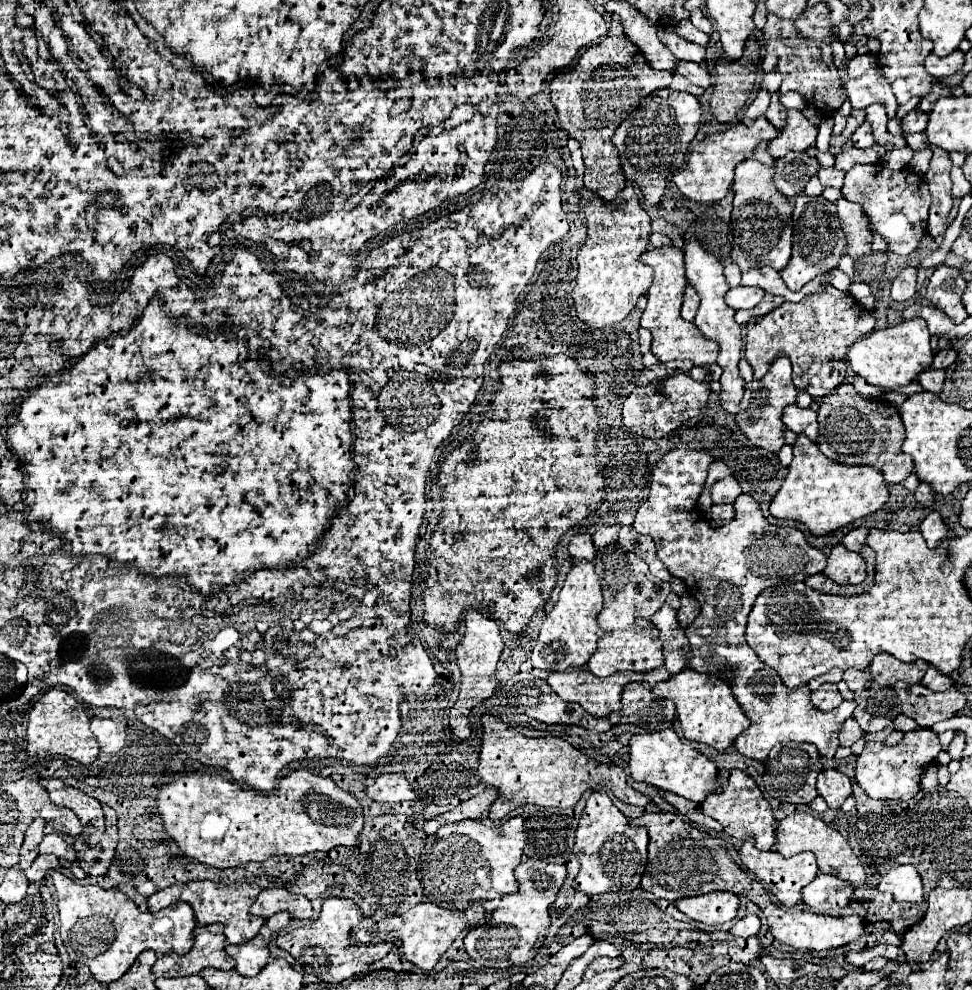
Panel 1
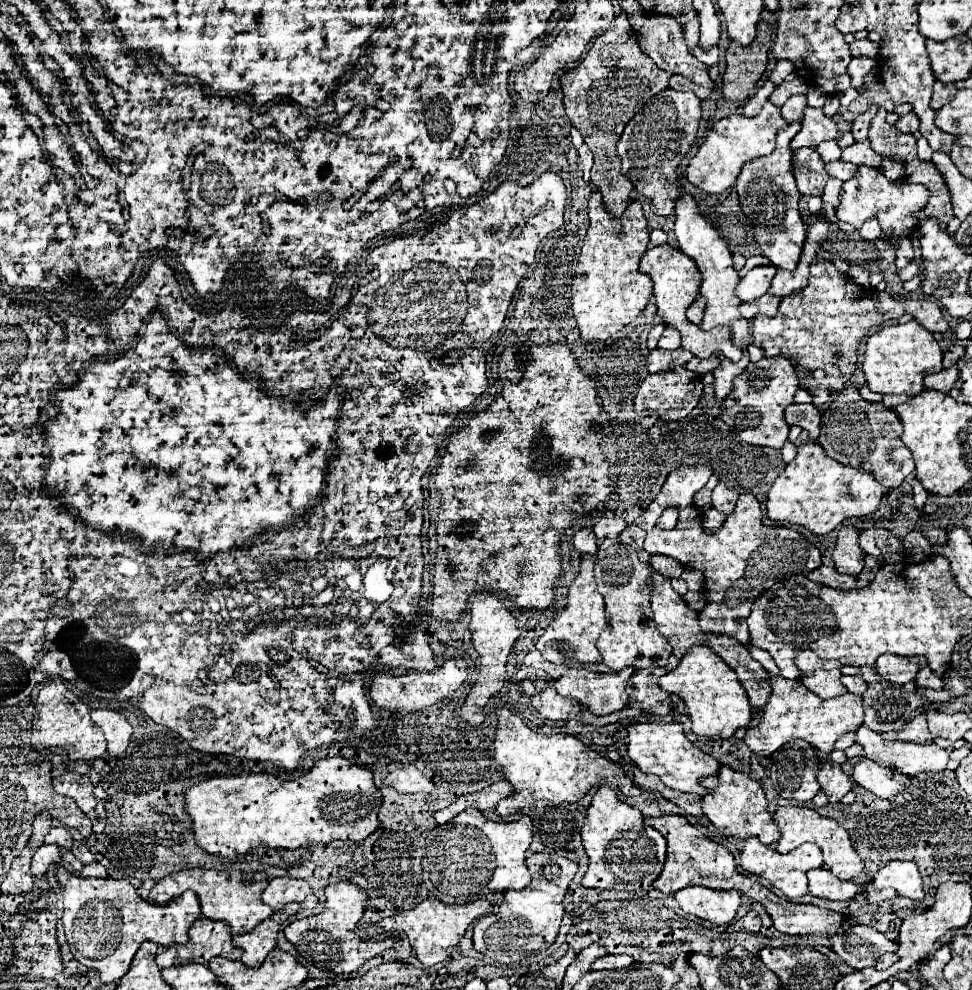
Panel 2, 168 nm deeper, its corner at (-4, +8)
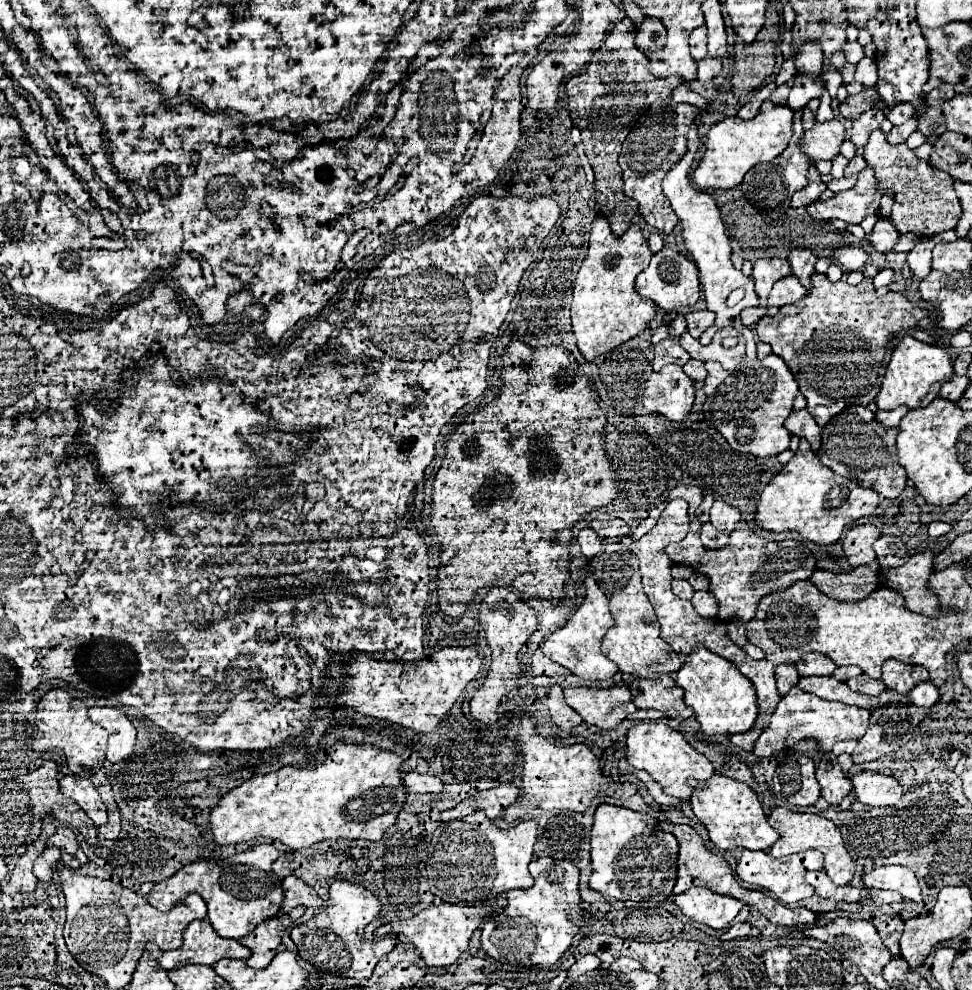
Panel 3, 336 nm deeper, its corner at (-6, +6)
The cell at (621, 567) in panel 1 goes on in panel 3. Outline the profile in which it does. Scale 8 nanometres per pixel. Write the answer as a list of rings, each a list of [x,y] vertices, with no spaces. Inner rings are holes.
[[[610,543],[596,557],[592,577],[600,585],[604,595],[610,599],[610,613],[614,617],[614,627],[607,631],[602,639],[602,653],[610,661],[614,661],[622,673],[634,673],[644,677],[648,673],[678,671],[682,667],[682,661],[672,651],[672,647],[660,639],[660,625],[656,621],[652,603],[642,591],[642,579],[640,579],[636,555],[624,549],[620,543]]]

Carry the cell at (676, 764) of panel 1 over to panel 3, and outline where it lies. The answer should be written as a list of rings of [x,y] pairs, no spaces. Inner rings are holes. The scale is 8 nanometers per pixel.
[[[664,723],[634,725],[626,737],[626,759],[632,767],[648,771],[654,777],[654,781],[662,785],[666,795],[672,795],[678,799],[688,799],[692,795],[692,787],[688,785],[690,777],[698,781],[706,781],[708,777],[714,775],[712,763],[702,753],[694,751],[680,731]]]

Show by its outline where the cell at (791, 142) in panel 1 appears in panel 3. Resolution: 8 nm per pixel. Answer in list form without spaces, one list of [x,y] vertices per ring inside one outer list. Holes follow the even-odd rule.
[[[838,119],[816,123],[802,137],[802,151],[812,159],[832,159],[840,153],[840,145],[846,137],[846,129]]]

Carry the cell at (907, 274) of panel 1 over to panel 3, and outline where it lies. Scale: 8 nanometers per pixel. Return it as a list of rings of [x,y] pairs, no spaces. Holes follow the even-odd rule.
[[[878,219],[872,235],[868,237],[868,241],[874,245],[874,249],[882,251],[882,253],[894,251],[898,239],[900,239],[900,233],[896,231],[896,227],[892,225],[890,219]]]

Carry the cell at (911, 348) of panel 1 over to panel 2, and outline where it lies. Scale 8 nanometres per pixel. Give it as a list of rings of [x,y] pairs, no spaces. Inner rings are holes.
[[[908,321],[902,325],[884,327],[868,339],[862,369],[870,391],[882,395],[906,393],[908,397],[916,397],[924,391],[924,377],[928,373],[942,371],[942,349],[932,333],[918,321]]]

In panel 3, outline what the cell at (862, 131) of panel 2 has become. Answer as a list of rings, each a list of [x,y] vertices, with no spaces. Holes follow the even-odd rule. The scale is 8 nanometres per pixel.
[[[868,109],[868,111],[864,111],[864,113],[854,121],[850,141],[852,141],[856,147],[864,147],[864,145],[868,143],[870,133],[872,133],[874,129],[878,129],[882,121],[884,121],[884,113],[882,113],[880,109]]]

